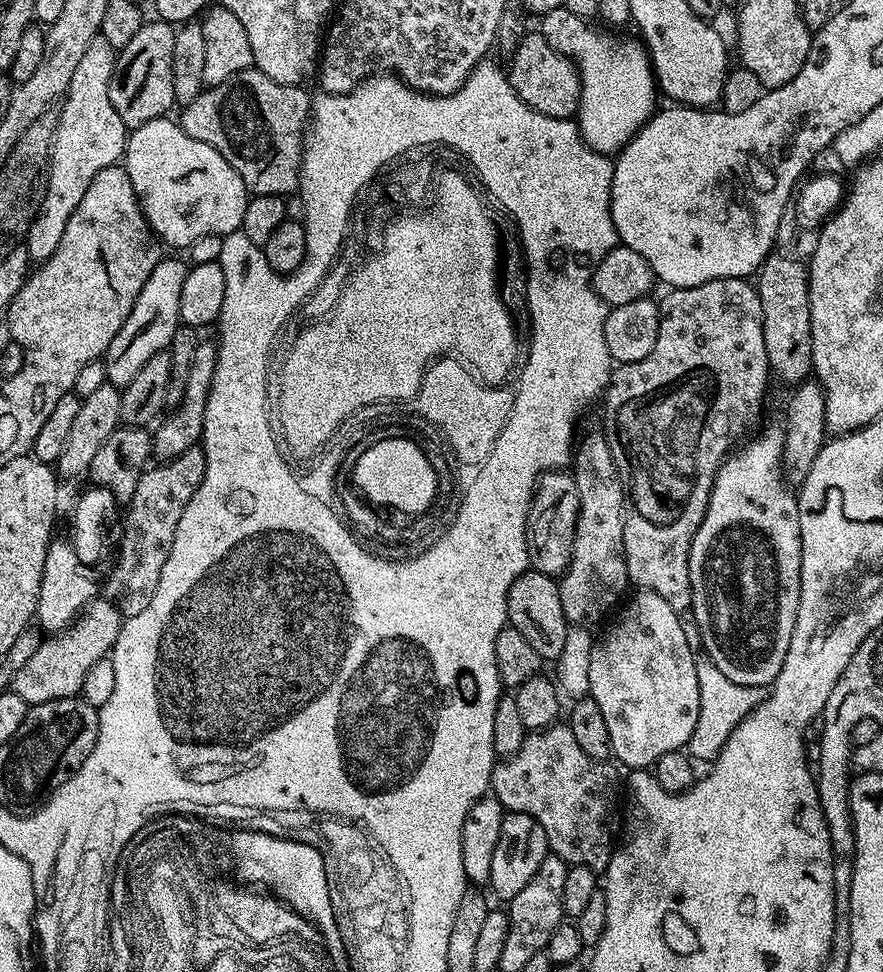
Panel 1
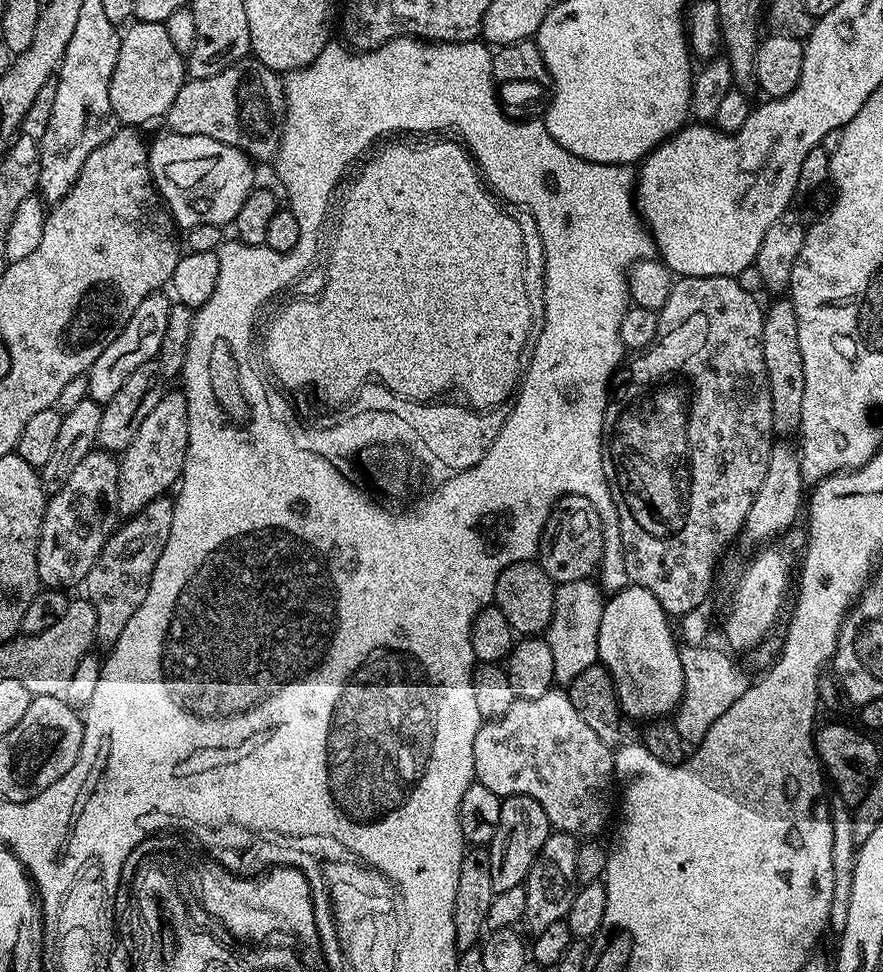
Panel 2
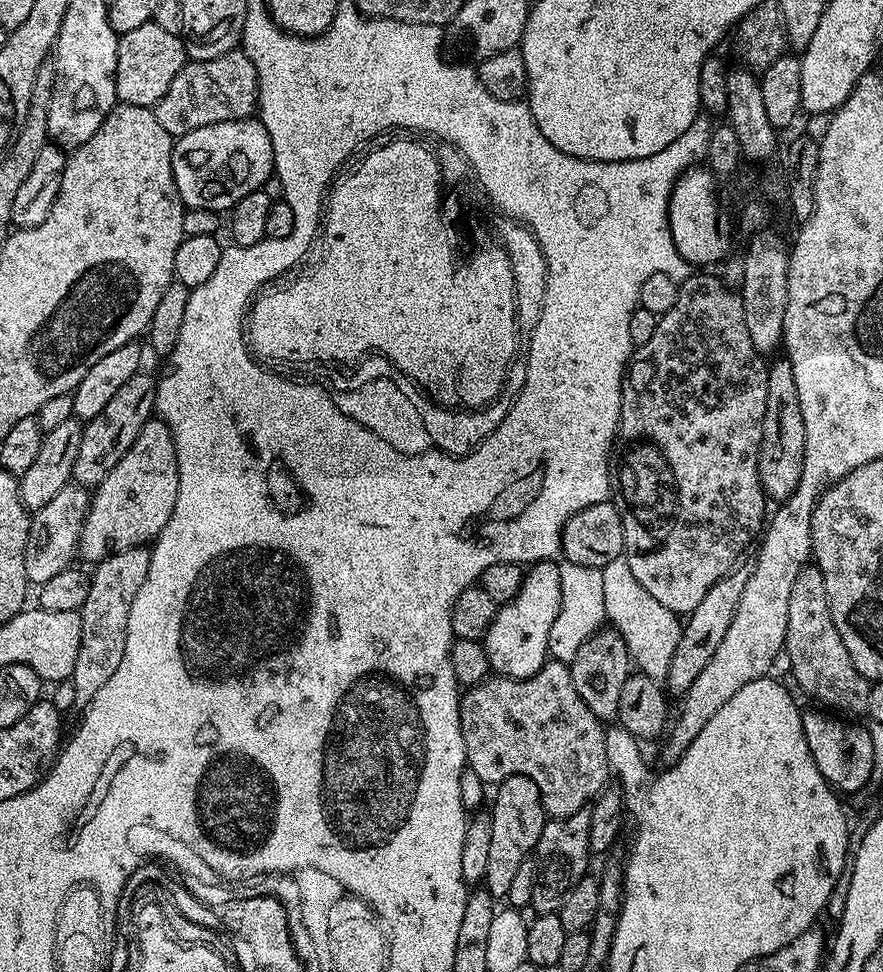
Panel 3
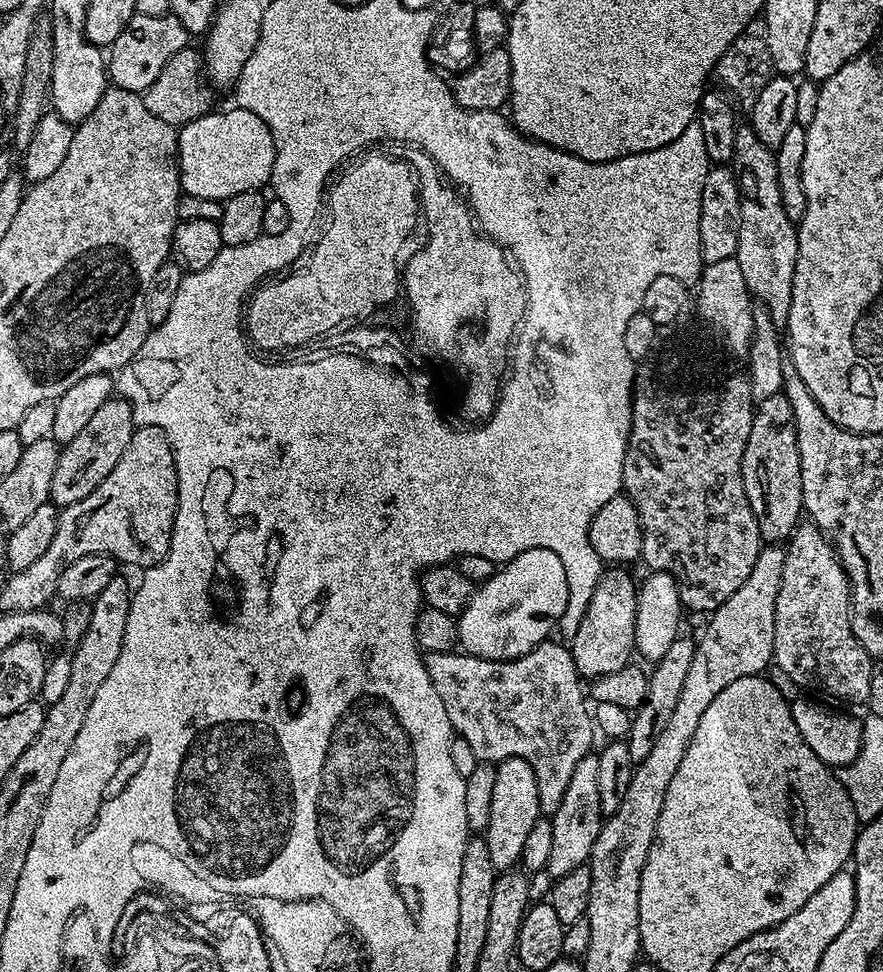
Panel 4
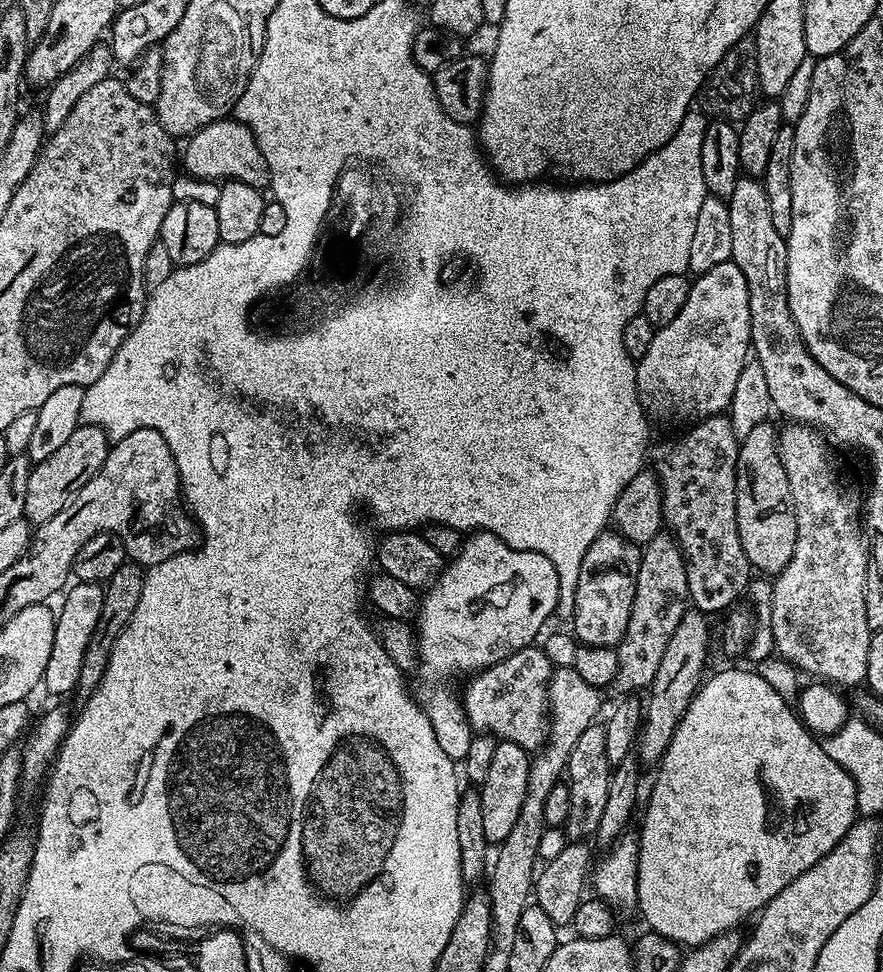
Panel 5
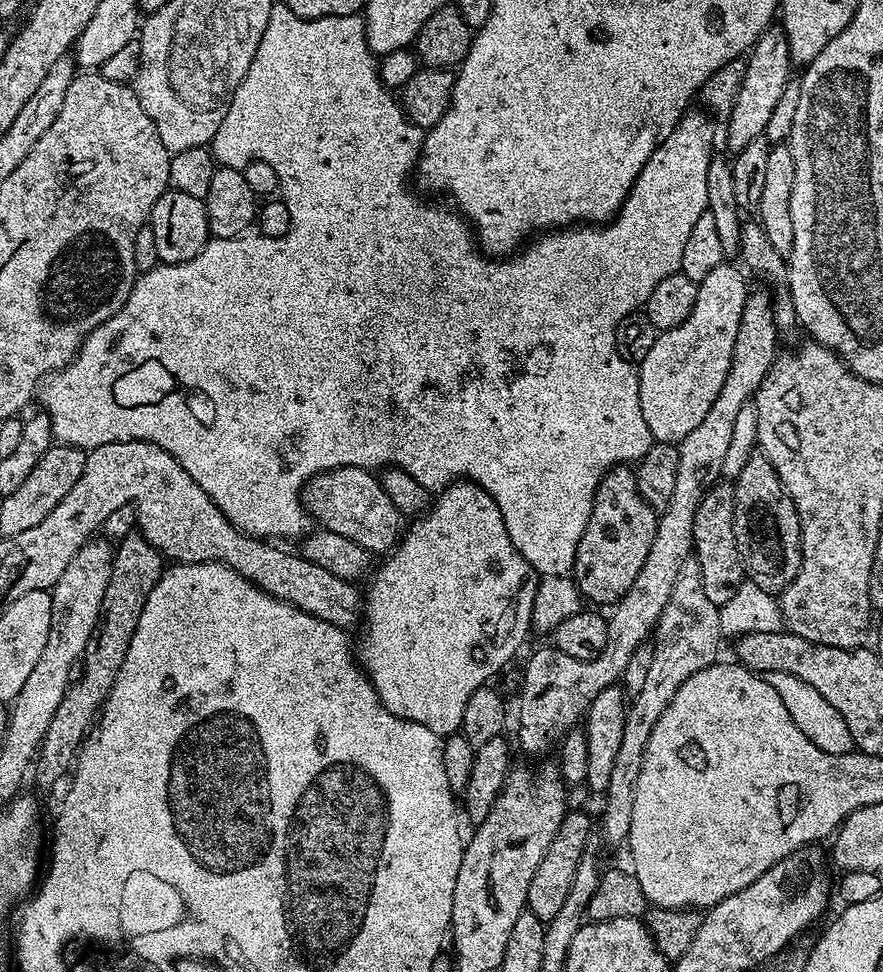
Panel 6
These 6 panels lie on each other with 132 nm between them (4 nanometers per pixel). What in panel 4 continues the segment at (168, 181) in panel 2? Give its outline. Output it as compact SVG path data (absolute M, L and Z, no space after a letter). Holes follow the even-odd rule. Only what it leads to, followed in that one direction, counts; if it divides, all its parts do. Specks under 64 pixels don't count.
M231 107L225 112L208 112L179 129L178 159L183 195L223 202L234 194L263 189L271 181L276 147L266 122L258 118L258 114L250 114L250 110Z

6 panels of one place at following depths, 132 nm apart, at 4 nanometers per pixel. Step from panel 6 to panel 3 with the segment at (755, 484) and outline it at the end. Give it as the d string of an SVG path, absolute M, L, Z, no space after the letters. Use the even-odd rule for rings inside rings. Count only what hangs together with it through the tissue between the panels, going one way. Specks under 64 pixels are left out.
M786 358L771 361L768 364L768 393L766 394L766 414L762 422L762 446L758 458L758 474L760 484L764 488L765 497L769 501L783 502L787 496L794 494L798 486L798 478L802 478L802 462L804 461L804 423L802 422L802 406L798 406L798 386L794 382L794 370L790 370L790 362Z

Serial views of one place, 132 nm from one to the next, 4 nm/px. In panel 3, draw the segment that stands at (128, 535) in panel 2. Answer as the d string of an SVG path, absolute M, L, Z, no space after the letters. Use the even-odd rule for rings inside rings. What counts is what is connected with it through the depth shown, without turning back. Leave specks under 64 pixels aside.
M137 546L114 552L99 561L93 567L96 569L91 569L90 594L86 594L86 602L79 611L82 646L78 646L78 658L70 677L77 705L86 706L118 670L118 662L122 662L122 654L126 650L130 606L134 606L134 598L138 598L138 590L142 590L142 582L146 582L151 557L152 553L147 547Z

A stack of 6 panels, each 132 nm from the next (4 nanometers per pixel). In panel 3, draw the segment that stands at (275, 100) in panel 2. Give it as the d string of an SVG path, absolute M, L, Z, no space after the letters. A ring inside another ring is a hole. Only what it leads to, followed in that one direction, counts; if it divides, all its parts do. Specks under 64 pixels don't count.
M233 50L218 58L188 60L182 70L174 74L170 90L162 94L160 101L154 105L154 111L162 130L179 138L202 126L249 119L257 111L257 98L258 74L254 62L246 58L244 51Z

